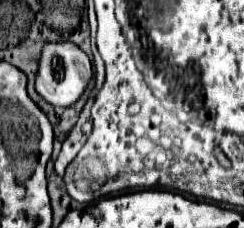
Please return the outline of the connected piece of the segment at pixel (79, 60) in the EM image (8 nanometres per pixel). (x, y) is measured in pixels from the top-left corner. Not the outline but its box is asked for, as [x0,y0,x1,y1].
[37,42,93,106]

